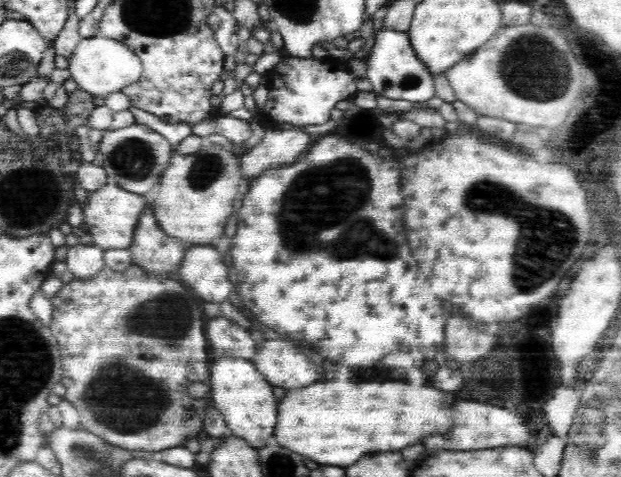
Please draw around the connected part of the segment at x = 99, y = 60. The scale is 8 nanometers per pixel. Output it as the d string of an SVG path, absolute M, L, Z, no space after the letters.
M106 36L82 38L70 55L68 72L78 86L93 95L105 99L110 93L121 91L141 79L143 64L133 48Z

